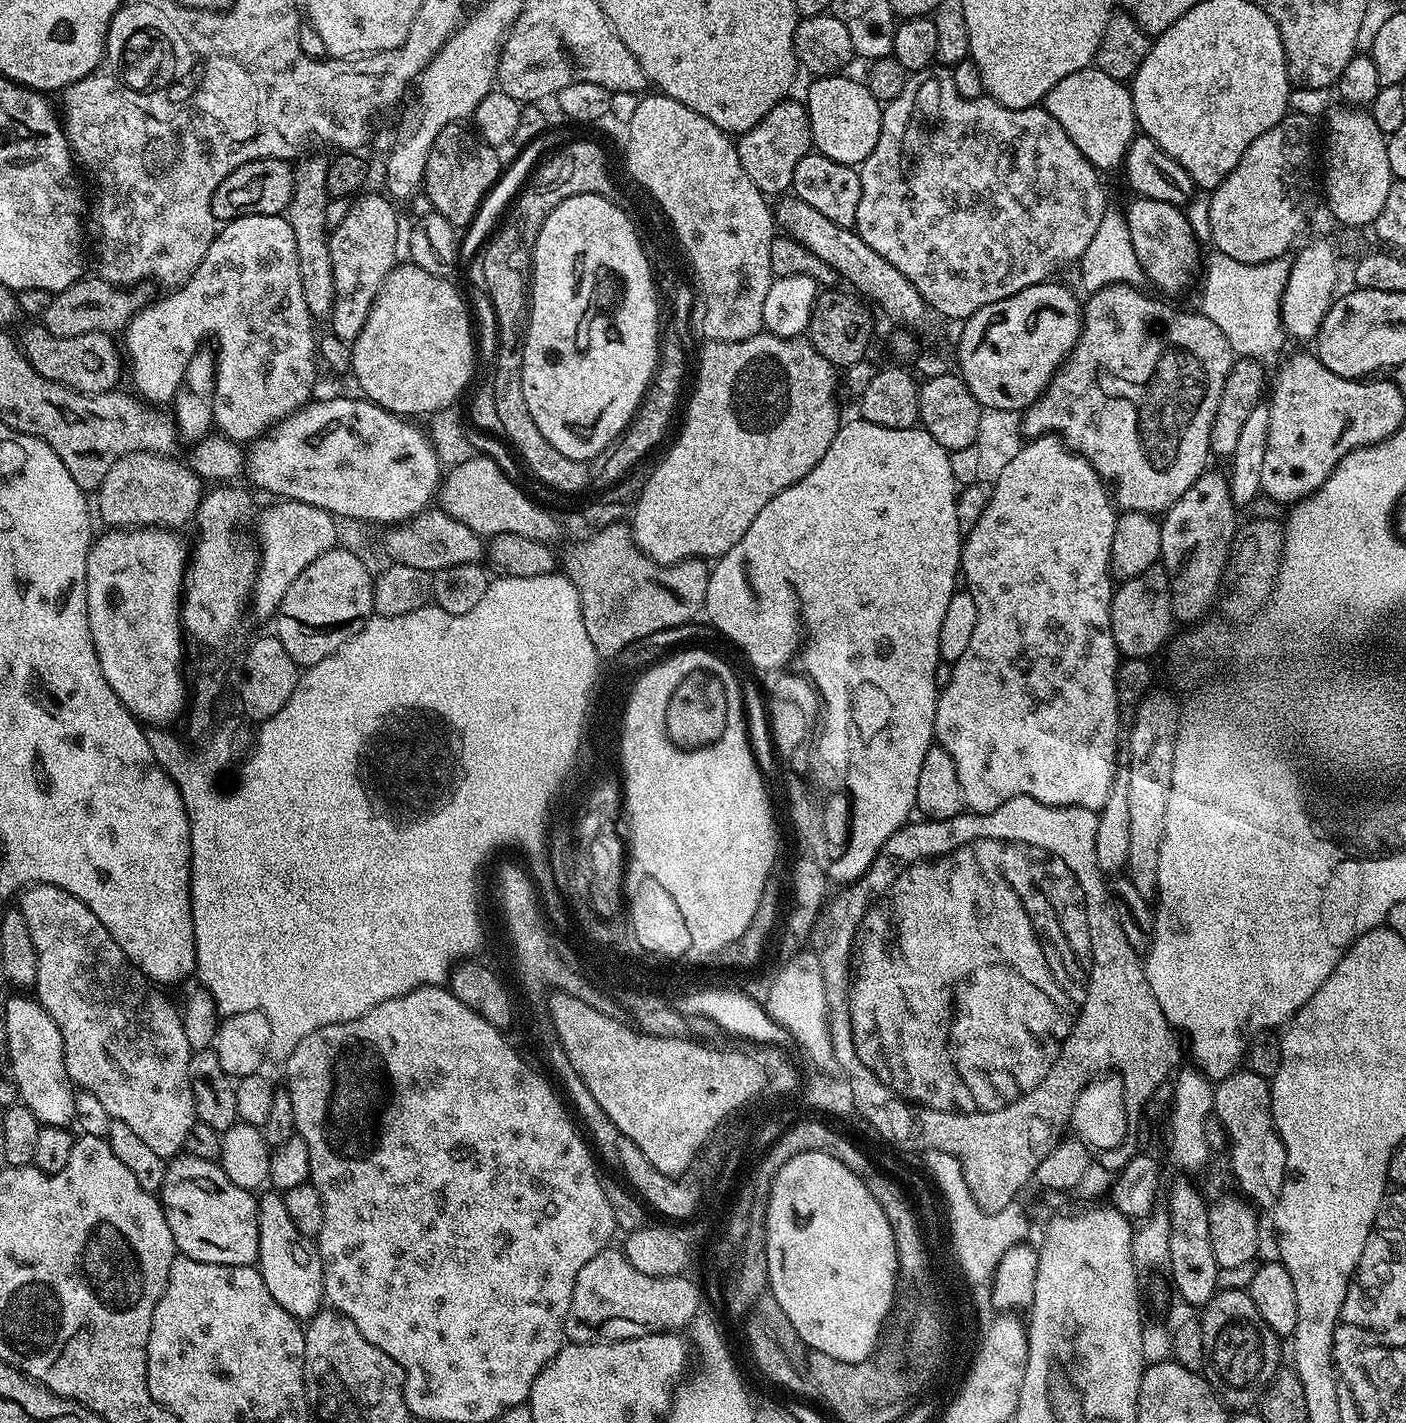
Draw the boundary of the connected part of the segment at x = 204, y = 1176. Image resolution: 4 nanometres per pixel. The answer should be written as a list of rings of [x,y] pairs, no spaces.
[[[180,1154],[169,1159],[167,1166],[158,1199],[177,1249],[183,1255],[207,1264],[255,1265],[260,1258],[260,1206],[257,1197],[242,1186],[234,1186],[219,1163],[211,1160]]]

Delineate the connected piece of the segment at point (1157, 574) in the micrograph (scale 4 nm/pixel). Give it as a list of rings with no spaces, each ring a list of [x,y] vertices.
[[[1163,567],[1147,568],[1145,572],[1123,581],[1113,591],[1110,618],[1114,642],[1121,657],[1152,658],[1160,647],[1161,651],[1169,643],[1174,628],[1172,591],[1168,589],[1168,573]]]

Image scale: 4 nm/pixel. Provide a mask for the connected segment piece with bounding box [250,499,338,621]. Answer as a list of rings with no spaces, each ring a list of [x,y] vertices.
[[[281,499],[273,504],[276,505],[266,509],[260,520],[261,552],[250,597],[251,611],[268,621],[275,617],[286,590],[290,590],[290,582],[294,582],[314,558],[326,554],[338,544],[338,520],[331,512],[297,500]]]

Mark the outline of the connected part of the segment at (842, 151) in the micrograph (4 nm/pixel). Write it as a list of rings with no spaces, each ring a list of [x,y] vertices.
[[[833,74],[821,76],[811,81],[808,88],[808,100],[806,107],[810,118],[810,130],[812,131],[812,143],[815,151],[826,158],[834,158],[834,162],[859,166],[865,158],[878,146],[880,127],[882,126],[882,104],[870,94],[867,83],[851,80],[848,74]]]

